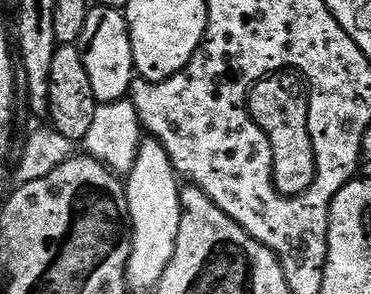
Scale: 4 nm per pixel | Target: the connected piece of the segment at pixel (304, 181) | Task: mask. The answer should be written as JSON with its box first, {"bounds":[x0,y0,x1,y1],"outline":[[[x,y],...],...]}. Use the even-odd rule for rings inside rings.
{"bounds":[248,71,317,197],"outline":[[[294,71],[271,73],[257,81],[248,98],[250,119],[268,141],[274,137],[274,186],[286,197],[308,191],[317,175],[311,137],[312,102],[303,78]]]}

